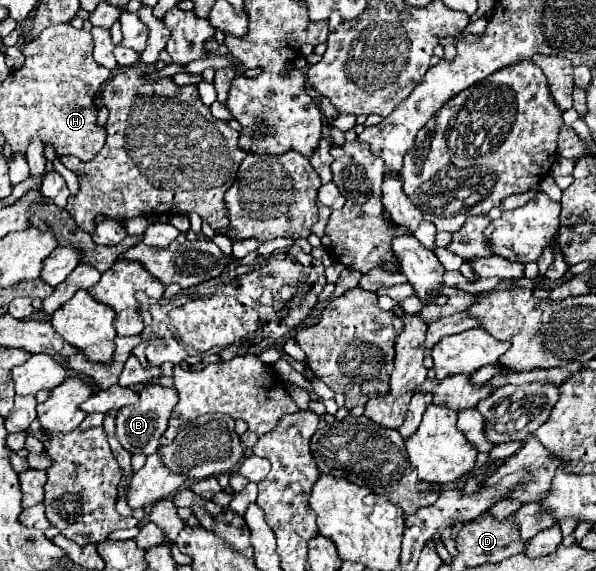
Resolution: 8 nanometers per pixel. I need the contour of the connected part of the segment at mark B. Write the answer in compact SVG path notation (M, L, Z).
M146 385L140 391L140 399L134 405L126 405L116 413L116 439L120 441L120 445L134 453L142 453L142 455L152 455L158 449L158 439L160 435L166 431L170 413L176 405L178 397L174 389L162 387L162 385Z

